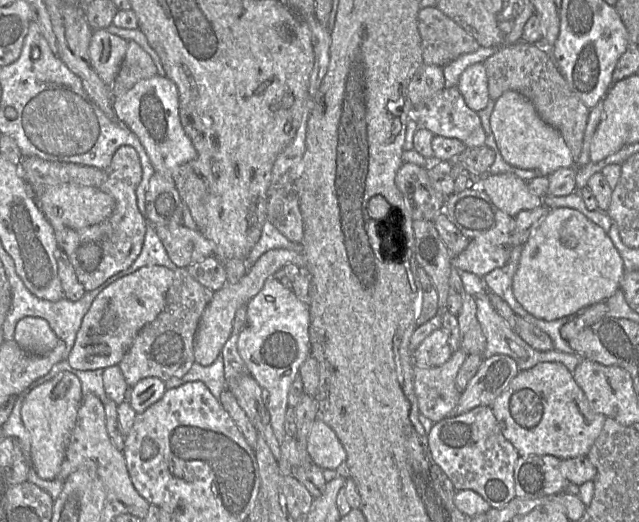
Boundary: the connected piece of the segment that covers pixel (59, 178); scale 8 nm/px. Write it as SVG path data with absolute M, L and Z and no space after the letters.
M120 146L105 169L47 161L36 156L22 157L19 167L29 188L37 196L50 186L74 183L98 188L114 198L115 209L104 221L83 229L54 229L58 246L68 255L77 278L86 291L96 289L111 276L130 267L141 252L149 223L137 205L136 189L142 179L142 168L139 156L132 146Z

